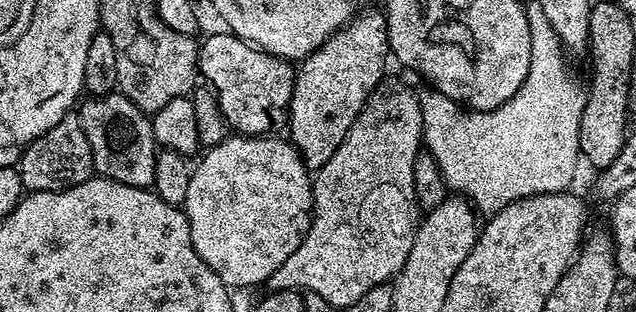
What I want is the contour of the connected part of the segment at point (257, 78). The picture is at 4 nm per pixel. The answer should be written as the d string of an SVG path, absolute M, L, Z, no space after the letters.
M221 32L201 43L198 72L207 78L220 104L227 127L239 135L273 135L287 125L294 87L295 67L285 58L250 45L235 34Z

